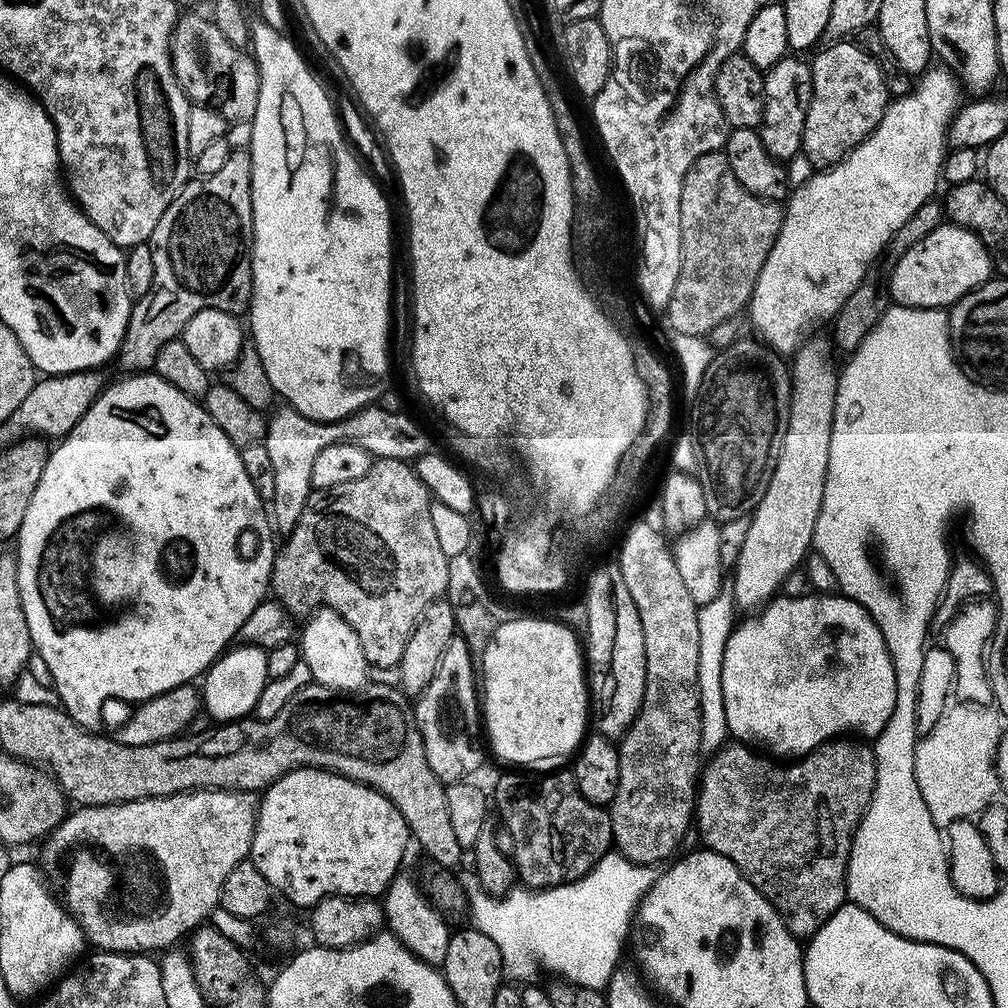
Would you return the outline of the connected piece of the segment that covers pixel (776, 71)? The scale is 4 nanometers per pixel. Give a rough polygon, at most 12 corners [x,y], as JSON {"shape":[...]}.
{"shape":[[785,54],[764,72],[758,131],[776,160],[801,155],[812,66]]}

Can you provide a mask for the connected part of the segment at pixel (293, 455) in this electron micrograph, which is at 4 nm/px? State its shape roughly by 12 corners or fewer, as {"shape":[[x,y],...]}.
{"shape":[[293,408],[267,417],[270,516],[292,532],[326,446],[409,462],[430,448],[404,410],[360,408],[324,424]]}

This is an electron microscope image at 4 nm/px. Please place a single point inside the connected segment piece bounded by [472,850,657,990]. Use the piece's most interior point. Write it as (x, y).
(577, 930)

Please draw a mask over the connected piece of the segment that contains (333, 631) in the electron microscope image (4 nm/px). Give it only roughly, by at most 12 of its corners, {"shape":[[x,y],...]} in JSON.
{"shape":[[333,608],[303,621],[298,647],[315,683],[357,692],[370,665]]}

